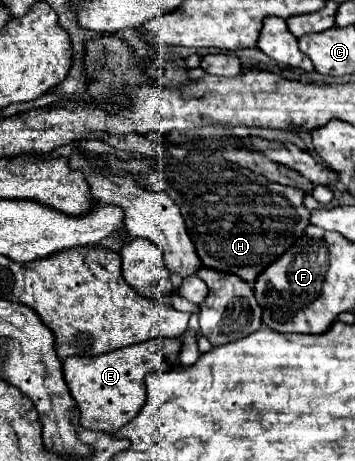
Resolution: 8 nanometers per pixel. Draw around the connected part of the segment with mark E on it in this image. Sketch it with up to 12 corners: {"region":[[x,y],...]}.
{"region":[[178,338],[62,360],[80,426],[114,434],[146,400],[144,378]]}

